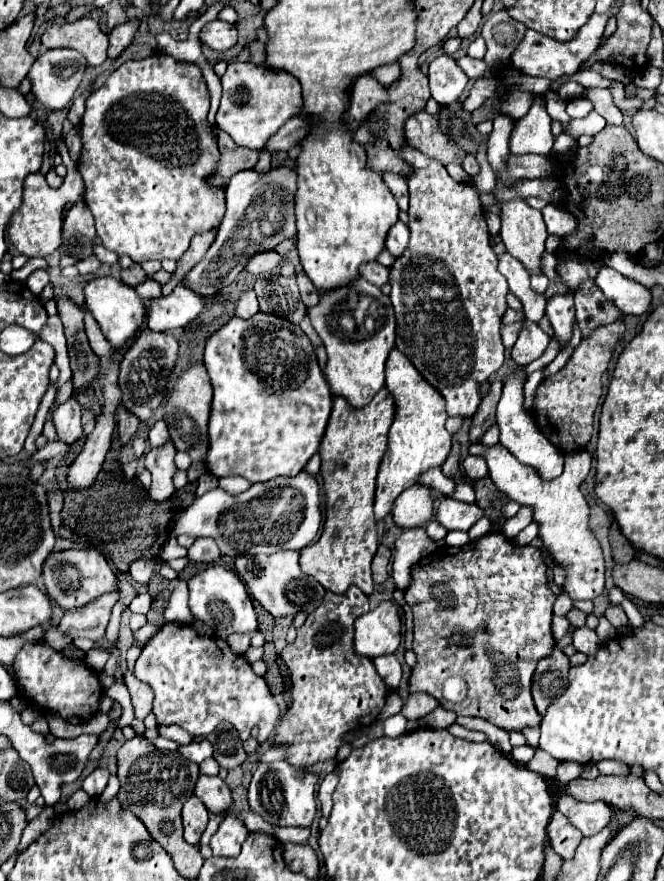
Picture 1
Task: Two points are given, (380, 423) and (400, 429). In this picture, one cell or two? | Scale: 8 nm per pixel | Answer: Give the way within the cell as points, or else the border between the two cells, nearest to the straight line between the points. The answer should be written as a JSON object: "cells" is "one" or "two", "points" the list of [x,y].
{"cells":"two","points":[[374,505],[377,474],[380,463],[384,458],[384,453],[388,448],[388,431],[392,421],[394,421],[396,412],[394,398],[385,386]]}

